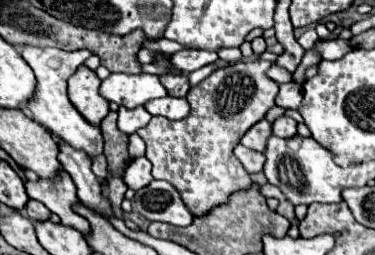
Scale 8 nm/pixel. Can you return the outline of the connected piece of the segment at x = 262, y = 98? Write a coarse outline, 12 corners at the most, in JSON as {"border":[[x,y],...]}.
{"border":[[264,59],[218,67],[188,91],[190,115],[138,131],[188,135],[156,153],[192,215],[250,187],[232,149],[278,95]]}

